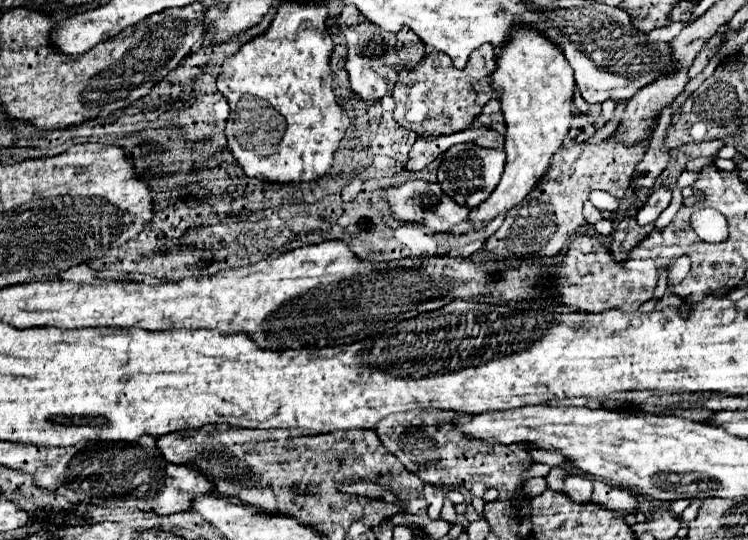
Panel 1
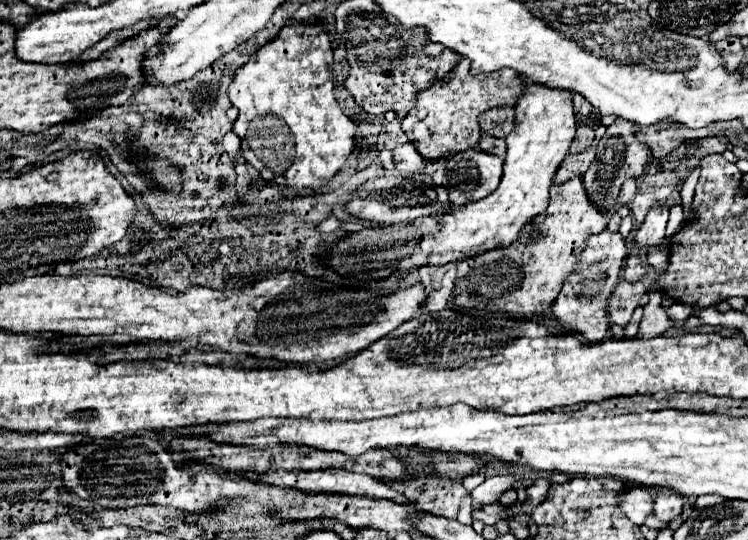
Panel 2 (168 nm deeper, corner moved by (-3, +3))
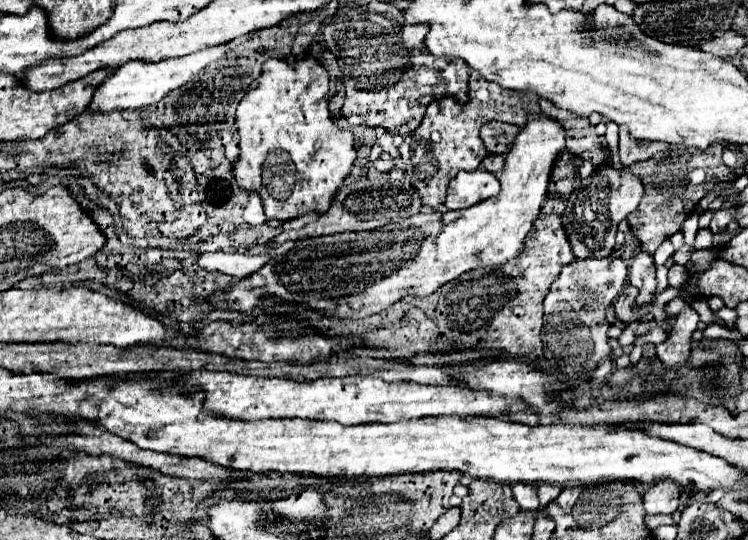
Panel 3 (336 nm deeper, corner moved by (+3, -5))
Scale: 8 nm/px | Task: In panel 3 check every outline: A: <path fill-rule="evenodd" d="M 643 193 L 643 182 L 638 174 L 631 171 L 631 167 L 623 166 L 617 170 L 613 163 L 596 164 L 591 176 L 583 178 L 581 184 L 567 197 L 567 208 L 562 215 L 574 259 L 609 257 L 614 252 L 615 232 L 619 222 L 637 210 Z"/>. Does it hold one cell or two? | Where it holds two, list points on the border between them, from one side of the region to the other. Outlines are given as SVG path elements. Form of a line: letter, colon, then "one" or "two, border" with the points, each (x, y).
A: one

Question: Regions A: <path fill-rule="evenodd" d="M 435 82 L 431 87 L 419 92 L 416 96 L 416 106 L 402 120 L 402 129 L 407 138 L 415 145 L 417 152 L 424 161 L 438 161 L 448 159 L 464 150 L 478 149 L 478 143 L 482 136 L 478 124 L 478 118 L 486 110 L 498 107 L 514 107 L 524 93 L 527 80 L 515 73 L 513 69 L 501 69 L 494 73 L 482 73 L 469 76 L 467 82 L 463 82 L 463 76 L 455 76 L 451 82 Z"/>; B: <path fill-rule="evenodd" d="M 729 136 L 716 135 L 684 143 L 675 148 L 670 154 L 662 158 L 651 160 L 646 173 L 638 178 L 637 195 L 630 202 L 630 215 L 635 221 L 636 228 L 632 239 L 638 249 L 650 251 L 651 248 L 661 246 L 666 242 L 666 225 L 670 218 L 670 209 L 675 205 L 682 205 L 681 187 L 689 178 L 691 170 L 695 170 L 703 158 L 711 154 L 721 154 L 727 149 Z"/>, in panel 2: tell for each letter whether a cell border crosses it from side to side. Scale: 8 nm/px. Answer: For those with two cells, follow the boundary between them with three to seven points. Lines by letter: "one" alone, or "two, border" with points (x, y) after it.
A: one
B: two, border (670, 208), (665, 205), (654, 204), (648, 210), (644, 219), (636, 226)

